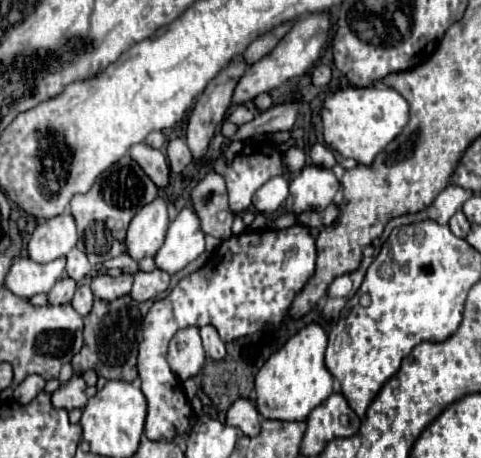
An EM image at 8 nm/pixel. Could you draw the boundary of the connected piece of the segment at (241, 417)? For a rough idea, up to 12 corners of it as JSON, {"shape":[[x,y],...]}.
{"shape":[[236,400],[226,424],[244,436],[260,432],[258,410],[250,400]]}

